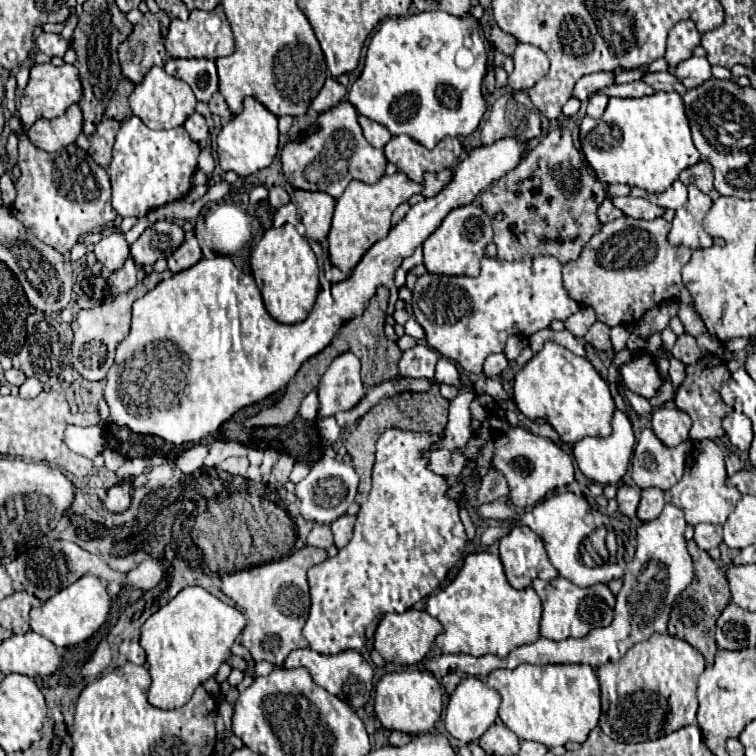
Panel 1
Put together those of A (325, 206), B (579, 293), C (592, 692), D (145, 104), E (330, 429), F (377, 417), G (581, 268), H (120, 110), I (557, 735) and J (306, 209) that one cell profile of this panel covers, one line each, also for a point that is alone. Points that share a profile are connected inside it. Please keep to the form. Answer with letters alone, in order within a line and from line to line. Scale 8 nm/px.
A J
B G
C I
D
E
F
H

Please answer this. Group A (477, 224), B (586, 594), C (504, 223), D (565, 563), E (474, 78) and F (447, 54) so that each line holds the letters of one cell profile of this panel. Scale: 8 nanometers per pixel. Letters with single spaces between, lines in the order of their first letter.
A
B
C
D
E F

